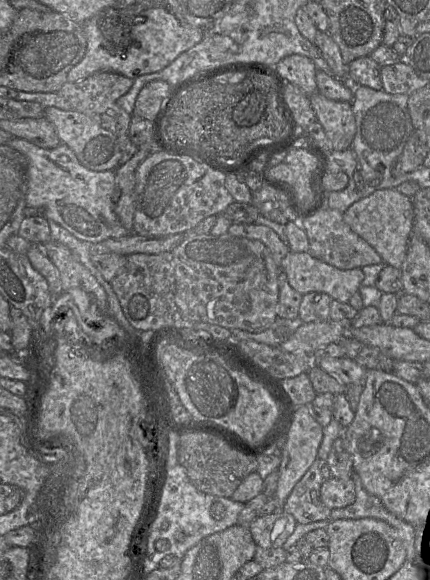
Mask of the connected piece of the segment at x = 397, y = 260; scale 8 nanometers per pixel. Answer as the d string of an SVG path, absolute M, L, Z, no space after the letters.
M395 188L377 190L353 203L344 213L345 223L381 256L386 265L401 269L412 234L414 209L412 198Z

